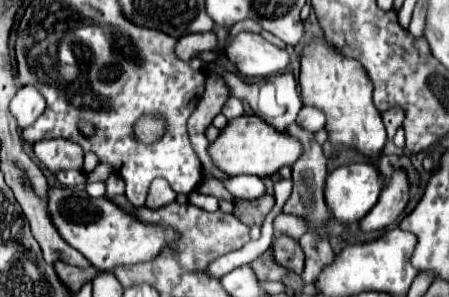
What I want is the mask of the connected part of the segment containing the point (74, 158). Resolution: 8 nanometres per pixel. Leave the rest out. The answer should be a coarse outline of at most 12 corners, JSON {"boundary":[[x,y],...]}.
{"boundary":[[69,140],[33,146],[37,160],[53,174],[83,170],[85,152]]}

